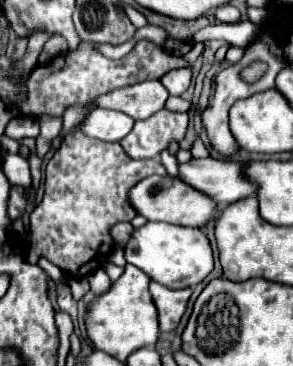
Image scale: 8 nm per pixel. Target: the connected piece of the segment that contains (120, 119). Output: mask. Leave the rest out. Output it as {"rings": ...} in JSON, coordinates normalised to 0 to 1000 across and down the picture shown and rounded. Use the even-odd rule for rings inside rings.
{"rings":[[[324,298],[287,325],[287,336],[246,347],[232,363],[273,352],[300,374],[328,374],[348,385],[410,385],[444,363],[461,331],[406,303]]]}

